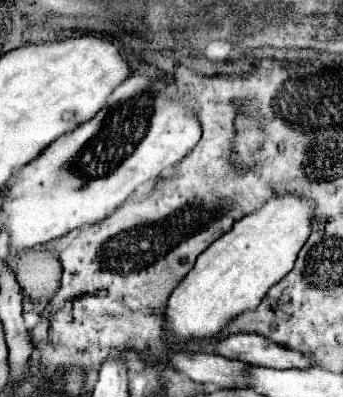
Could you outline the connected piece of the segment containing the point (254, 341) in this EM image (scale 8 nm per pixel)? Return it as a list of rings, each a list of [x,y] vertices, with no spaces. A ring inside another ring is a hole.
[[[231,334],[215,344],[215,354],[229,360],[241,360],[245,364],[269,366],[269,368],[309,368],[311,356],[301,356],[279,344],[271,344],[257,334]]]

